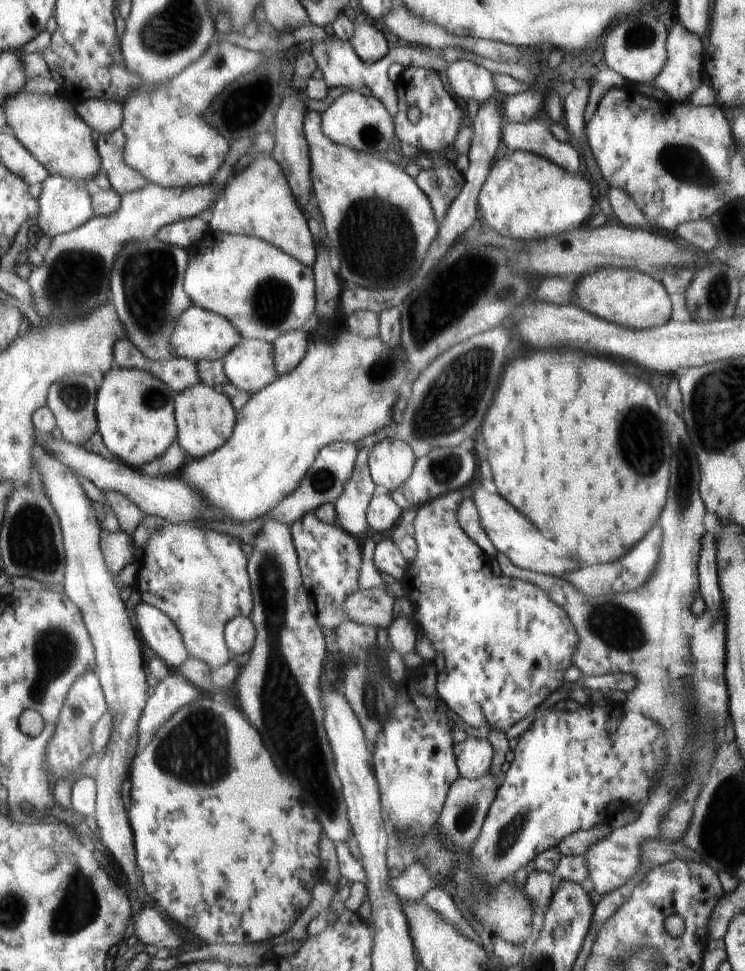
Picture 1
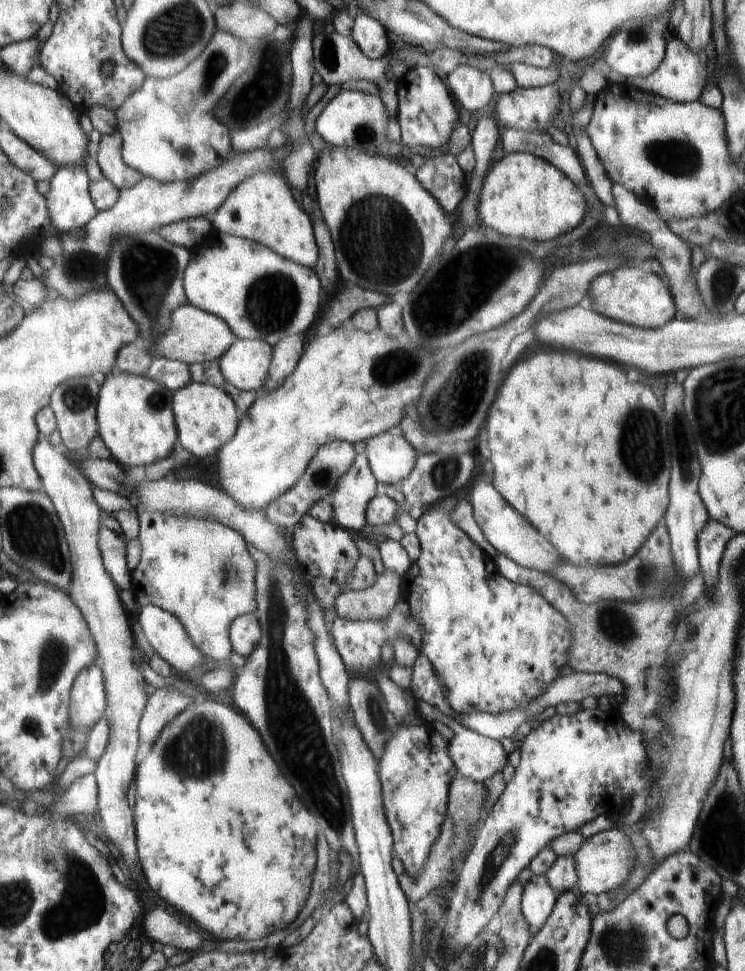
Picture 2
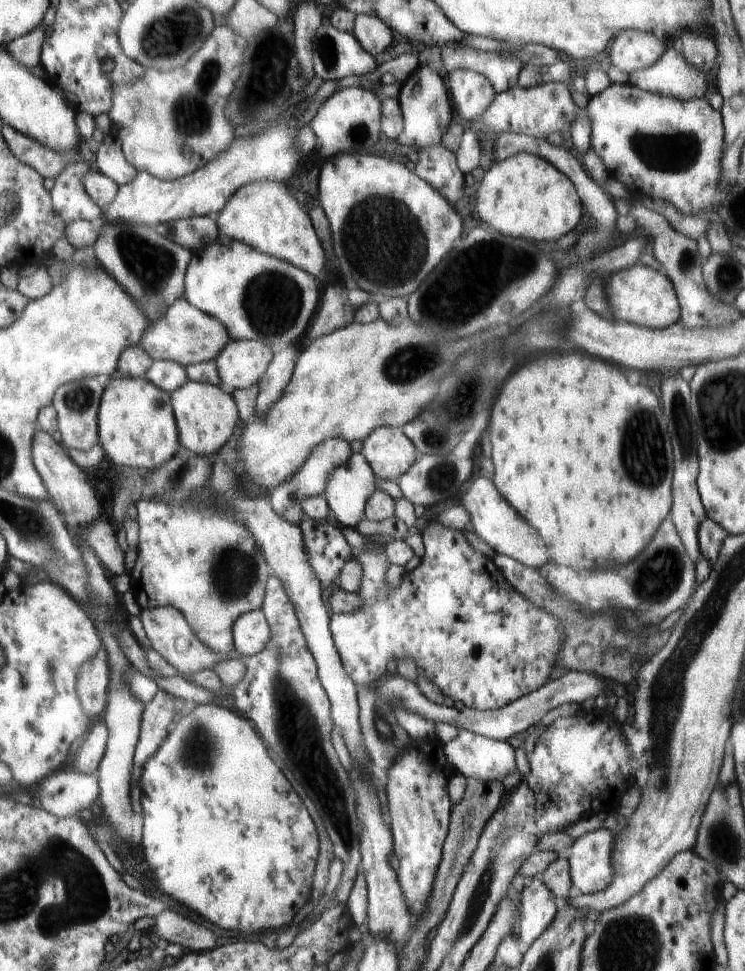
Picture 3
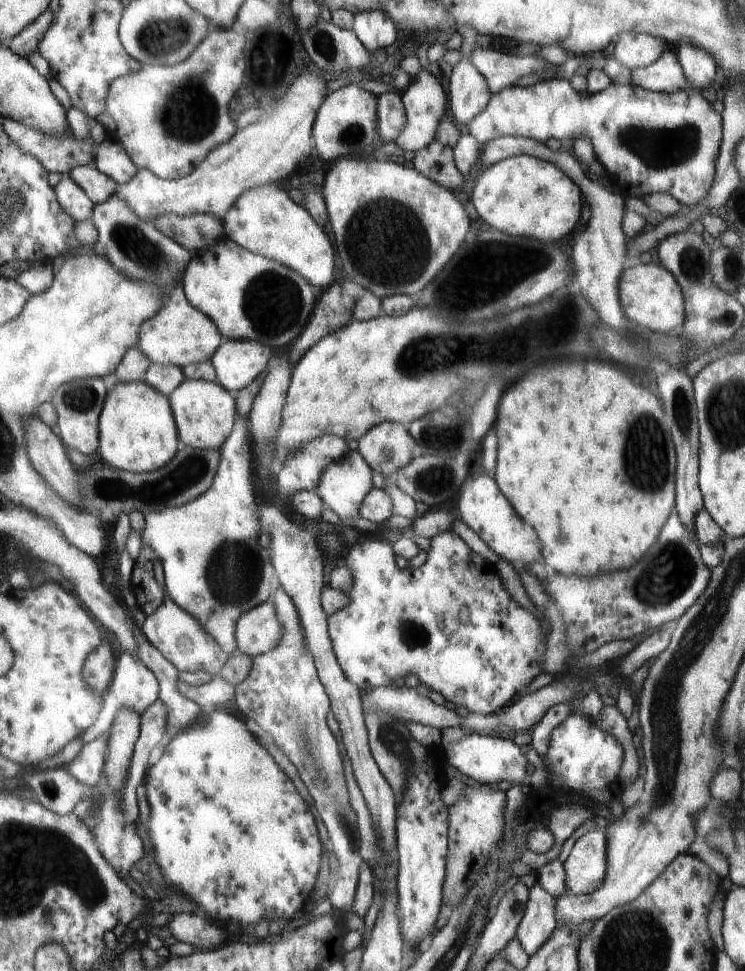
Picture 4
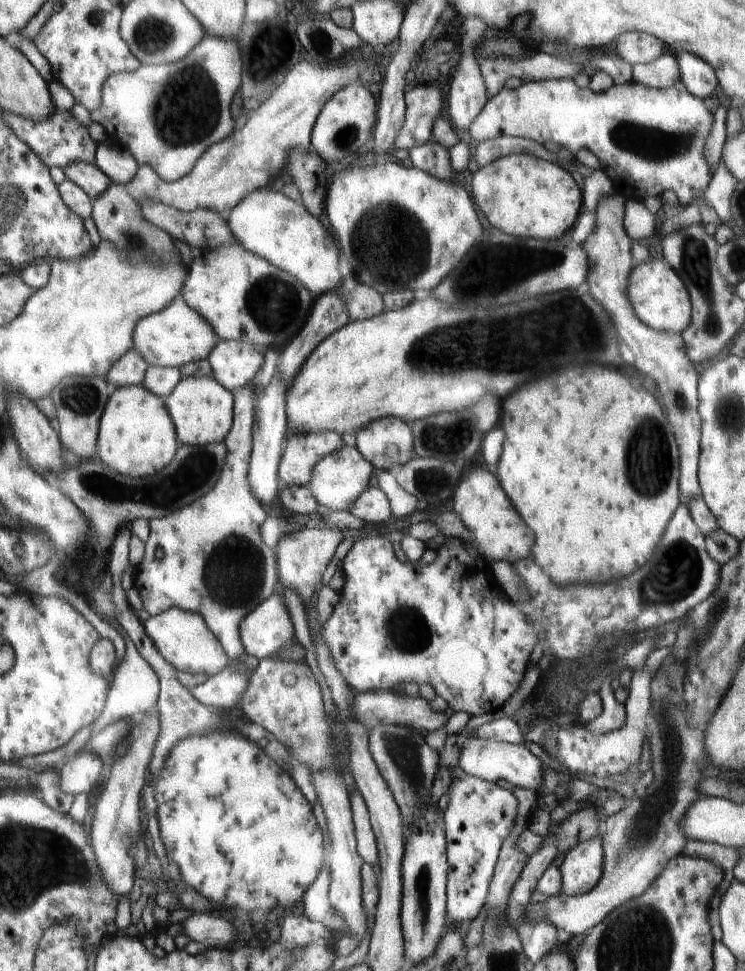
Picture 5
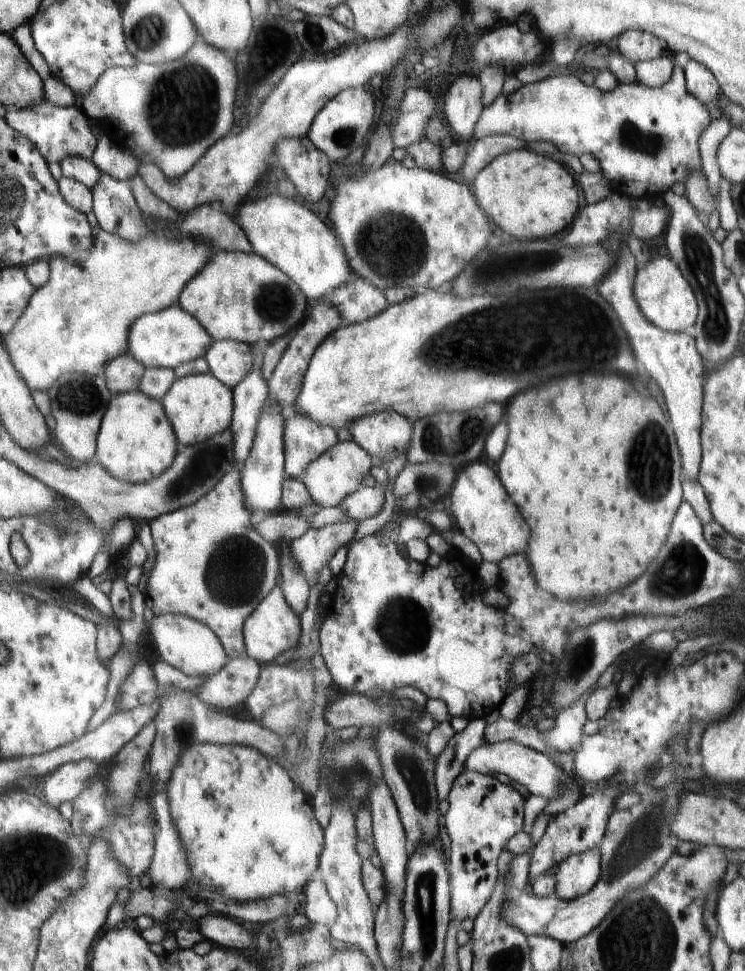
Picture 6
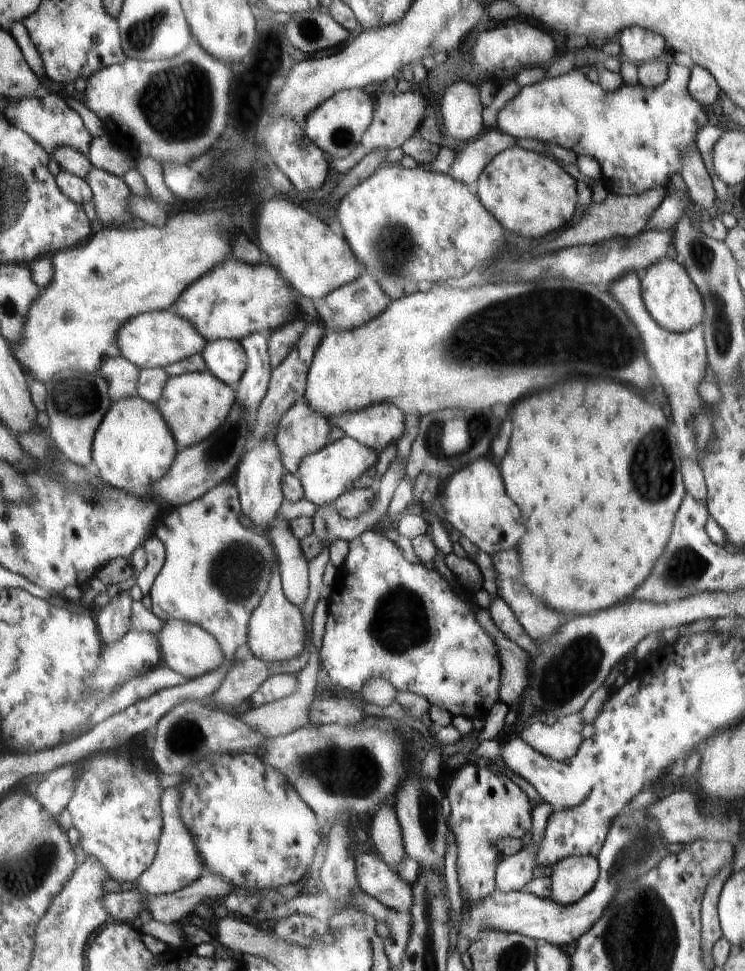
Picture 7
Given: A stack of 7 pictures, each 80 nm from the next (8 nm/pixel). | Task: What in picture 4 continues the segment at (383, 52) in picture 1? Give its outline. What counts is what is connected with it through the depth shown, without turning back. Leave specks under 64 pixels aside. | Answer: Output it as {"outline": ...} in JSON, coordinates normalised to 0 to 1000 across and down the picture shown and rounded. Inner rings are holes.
{"outline":[[[486,10],[474,15],[474,33],[493,53],[499,56],[510,49],[523,47],[534,39],[529,23],[534,25],[532,21],[523,21],[518,12]]]}

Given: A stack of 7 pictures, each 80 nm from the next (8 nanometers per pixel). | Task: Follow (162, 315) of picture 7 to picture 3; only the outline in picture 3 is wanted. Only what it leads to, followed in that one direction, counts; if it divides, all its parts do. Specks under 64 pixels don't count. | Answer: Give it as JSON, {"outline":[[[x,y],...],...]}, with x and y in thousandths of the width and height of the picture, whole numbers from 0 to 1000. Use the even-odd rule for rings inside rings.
{"outline":[[[239,307],[226,315],[215,330],[201,332],[187,354],[204,371],[228,371],[246,378],[287,372],[293,363],[306,356],[307,342],[302,336],[279,322],[255,314],[250,307]]]}

